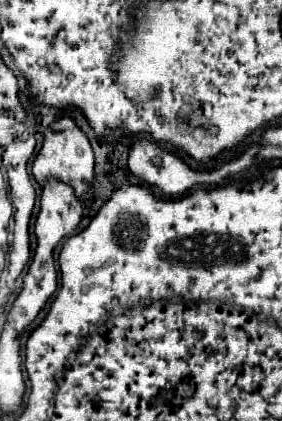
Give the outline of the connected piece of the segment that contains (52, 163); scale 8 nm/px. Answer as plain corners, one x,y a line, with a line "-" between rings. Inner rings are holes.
70,116
58,118
44,132
44,142
42,142
38,156
32,162
32,172
40,184
48,176
54,176
54,178
70,184
74,188
76,196
82,196
84,192
88,192
88,188
92,186
92,178
94,178
94,152
88,142
88,136
76,126
76,122

